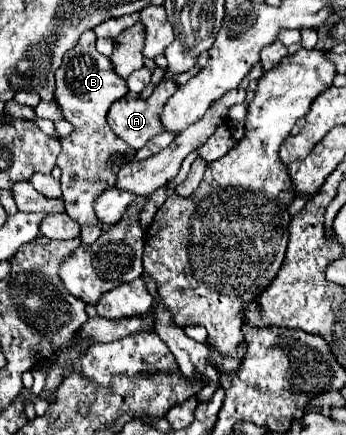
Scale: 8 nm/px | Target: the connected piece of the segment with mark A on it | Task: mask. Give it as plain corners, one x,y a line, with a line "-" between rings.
162,80
147,99
140,98
138,93
128,91
128,93
126,93
122,99
118,99
118,101
110,107
110,111
108,111
108,125
110,125
110,129
112,129
120,139
124,139
130,147
140,149
140,147
146,145
154,135
158,135
158,133
164,131
160,116
166,101
174,95
176,89
178,89
178,85
176,85
174,81

